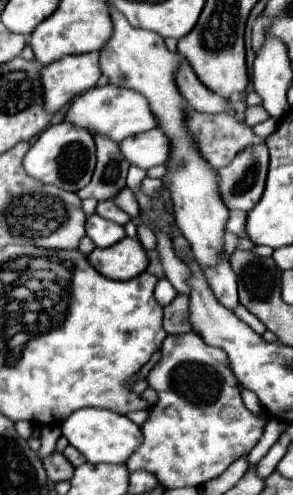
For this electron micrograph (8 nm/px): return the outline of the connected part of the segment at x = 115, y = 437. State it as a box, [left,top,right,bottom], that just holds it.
[61,408,143,464]

